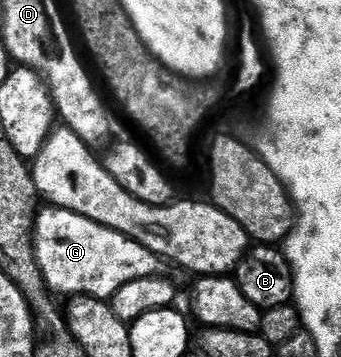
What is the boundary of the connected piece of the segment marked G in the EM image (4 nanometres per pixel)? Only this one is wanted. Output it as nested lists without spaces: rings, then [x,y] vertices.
[[[45,205],[38,210],[33,225],[33,248],[45,284],[58,296],[90,295],[92,299],[109,301],[128,282],[162,274],[163,260],[151,249],[143,249],[139,241],[131,241],[131,237],[123,237],[115,229],[107,229],[62,207]]]

